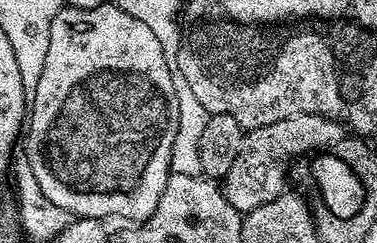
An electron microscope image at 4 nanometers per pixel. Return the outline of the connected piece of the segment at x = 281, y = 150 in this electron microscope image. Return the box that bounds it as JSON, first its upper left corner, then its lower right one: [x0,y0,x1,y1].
[223,113,347,215]

